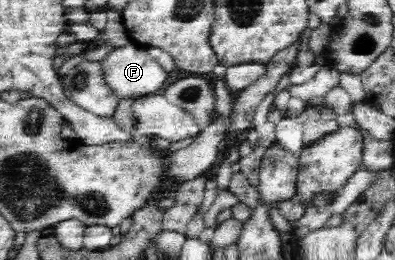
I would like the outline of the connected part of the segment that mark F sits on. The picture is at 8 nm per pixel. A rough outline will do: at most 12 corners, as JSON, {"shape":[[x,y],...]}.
{"shape":[[136,42],[101,64],[120,99],[154,94],[168,78]]}

